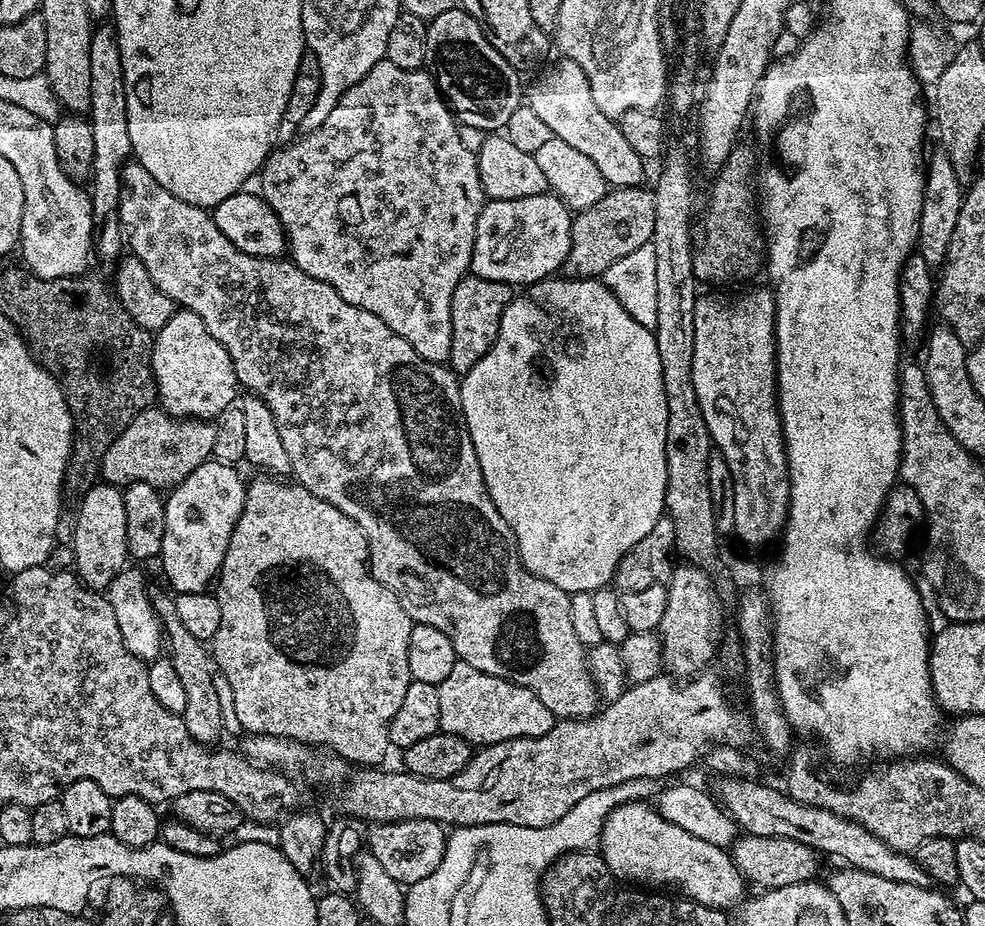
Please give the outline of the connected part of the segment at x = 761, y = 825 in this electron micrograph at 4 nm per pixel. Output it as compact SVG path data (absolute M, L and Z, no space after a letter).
M721 776L716 780L714 796L722 805L725 812L736 821L741 833L750 836L773 836L774 838L794 838L794 842L802 842L815 849L817 853L837 856L847 867L857 868L870 874L878 874L878 878L886 878L894 882L906 882L910 886L929 887L930 878L920 863L907 852L896 852L882 838L874 838L870 830L858 822L850 822L838 814L830 814L830 810L822 810L818 806L806 806L788 795L787 791L771 788L768 784L760 784L757 779L744 780L740 776Z

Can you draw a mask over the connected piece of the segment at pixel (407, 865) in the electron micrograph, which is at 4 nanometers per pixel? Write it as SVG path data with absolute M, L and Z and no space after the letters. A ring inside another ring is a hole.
M414 818L413 820L399 820L398 822L382 822L372 824L366 832L366 848L378 858L378 863L402 886L422 882L422 878L434 874L442 858L446 854L448 832L445 825L427 820Z

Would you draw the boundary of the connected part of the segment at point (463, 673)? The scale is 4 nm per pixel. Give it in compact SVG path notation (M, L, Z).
M459 662L454 666L454 670L450 670L448 677L438 685L438 714L440 731L460 736L467 744L473 746L497 744L523 736L541 736L549 732L558 719L550 710L546 710L542 702L538 702L538 698L530 690Z

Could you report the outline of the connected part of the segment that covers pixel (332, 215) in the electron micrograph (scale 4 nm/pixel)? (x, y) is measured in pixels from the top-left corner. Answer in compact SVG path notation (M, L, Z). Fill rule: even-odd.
M379 60L370 70L370 74L362 78L362 82L354 82L354 86L350 86L350 90L342 94L338 106L330 110L326 122L322 122L318 130L304 132L301 137L301 140L294 141L289 148L281 147L273 151L258 173L259 195L263 196L264 201L272 207L274 214L278 214L282 222L287 236L287 251L290 253L292 263L306 270L310 278L318 278L326 282L326 286L334 286L334 290L342 294L346 302L362 310L370 310L370 314L382 318L382 322L386 322L386 326L390 326L390 330L394 330L398 338L406 338L406 342L410 342L410 346L414 346L414 350L418 350L422 358L435 364L444 364L450 354L452 341L450 302L454 286L458 286L460 279L469 275L478 218L486 203L486 195L479 178L477 153L466 150L466 145L460 137L458 121L447 100L441 96L436 81L427 71L402 70L402 66L394 66L394 62Z

